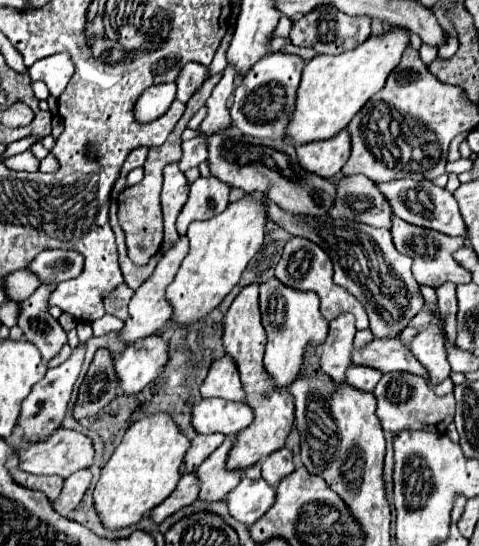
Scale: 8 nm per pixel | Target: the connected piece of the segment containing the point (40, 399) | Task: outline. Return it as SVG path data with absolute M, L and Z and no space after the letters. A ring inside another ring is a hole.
M79 343L79 347L75 347L69 355L69 359L65 363L61 363L55 369L49 369L45 373L45 377L33 387L33 391L29 393L29 397L23 401L23 409L21 409L21 417L19 417L19 431L27 435L27 443L35 443L41 441L45 437L49 437L49 433L57 431L61 427L61 421L67 413L67 405L69 405L69 397L73 391L73 383L79 377L81 371L81 363L85 357L85 345Z

